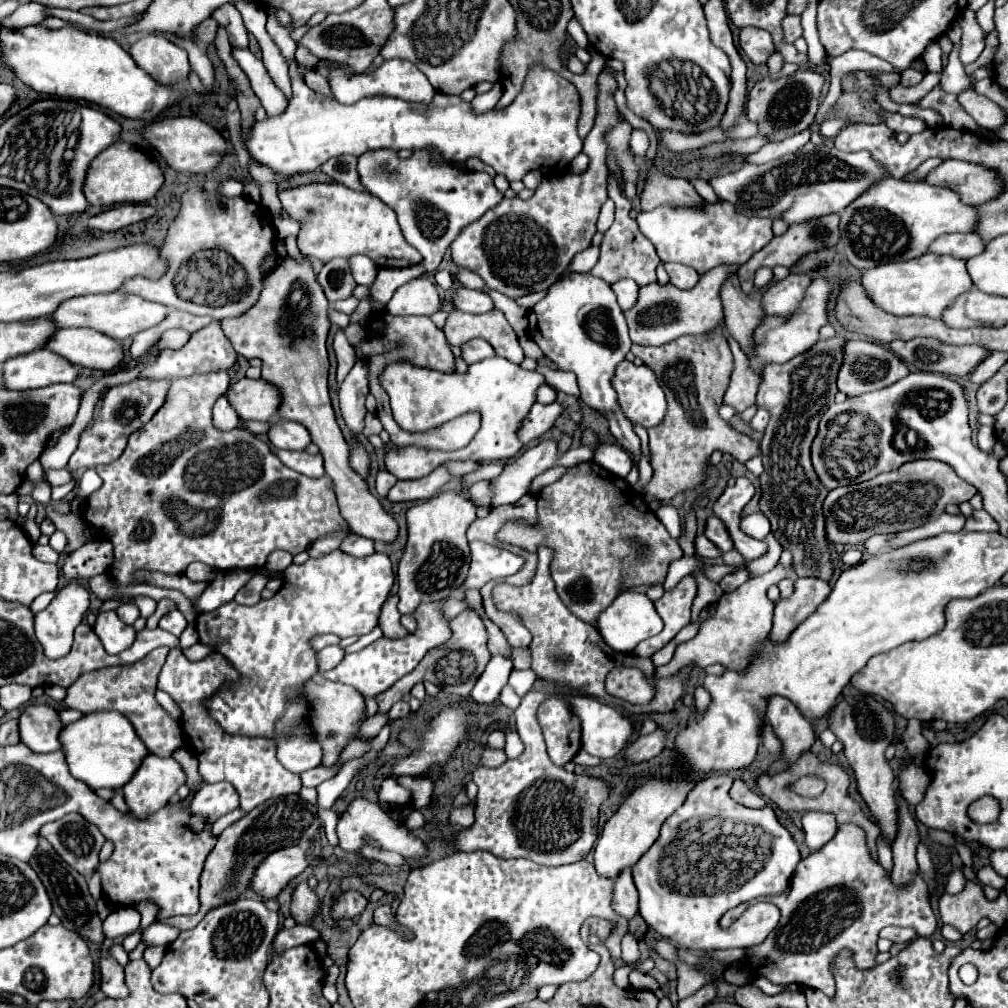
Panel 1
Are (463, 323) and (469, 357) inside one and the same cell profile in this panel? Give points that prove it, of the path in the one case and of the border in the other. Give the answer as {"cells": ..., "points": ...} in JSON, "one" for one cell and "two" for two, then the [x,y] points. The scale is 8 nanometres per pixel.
{"cells":"two","points":[[461,347],[469,340],[483,338],[495,349],[496,355]]}

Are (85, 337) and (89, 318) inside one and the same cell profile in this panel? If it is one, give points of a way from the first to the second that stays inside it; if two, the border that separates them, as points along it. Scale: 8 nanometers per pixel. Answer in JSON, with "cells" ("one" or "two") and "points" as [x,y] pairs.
{"cells":"two","points":[[58,329],[92,328],[93,330],[103,332],[103,334],[107,334],[107,336],[115,337],[115,340],[120,340],[124,342]]}

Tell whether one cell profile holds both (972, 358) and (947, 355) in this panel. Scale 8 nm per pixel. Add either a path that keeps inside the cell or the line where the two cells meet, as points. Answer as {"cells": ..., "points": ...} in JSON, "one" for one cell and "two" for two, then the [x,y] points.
{"cells":"one","points":[[960,356]]}

